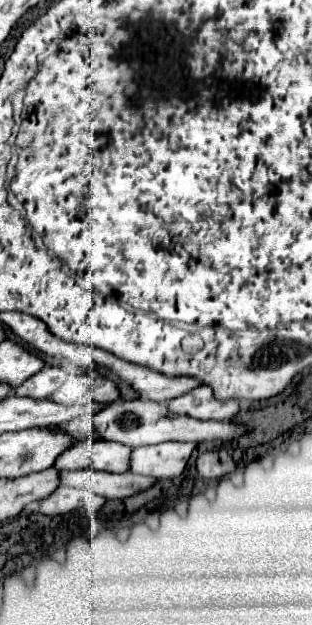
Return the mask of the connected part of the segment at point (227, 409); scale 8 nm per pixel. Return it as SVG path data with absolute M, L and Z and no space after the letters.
M200 385L192 389L192 393L184 393L182 397L170 399L166 403L170 413L188 415L194 419L212 419L212 421L228 421L232 419L240 403L238 401L218 401L212 395L212 389L206 385Z

